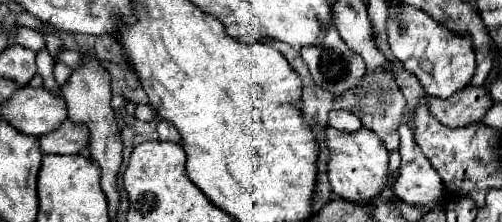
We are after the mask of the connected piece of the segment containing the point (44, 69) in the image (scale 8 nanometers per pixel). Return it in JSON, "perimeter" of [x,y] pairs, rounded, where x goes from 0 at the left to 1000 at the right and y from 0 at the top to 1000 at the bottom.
{"perimeter":[[[86,221],[86,230],[74,239],[74,329],[86,347],[86,383],[98,410],[110,410],[114,428],[122,428],[118,383],[106,356],[106,293],[110,293],[110,275],[106,275],[106,257],[102,257],[102,239],[94,221]]]}

